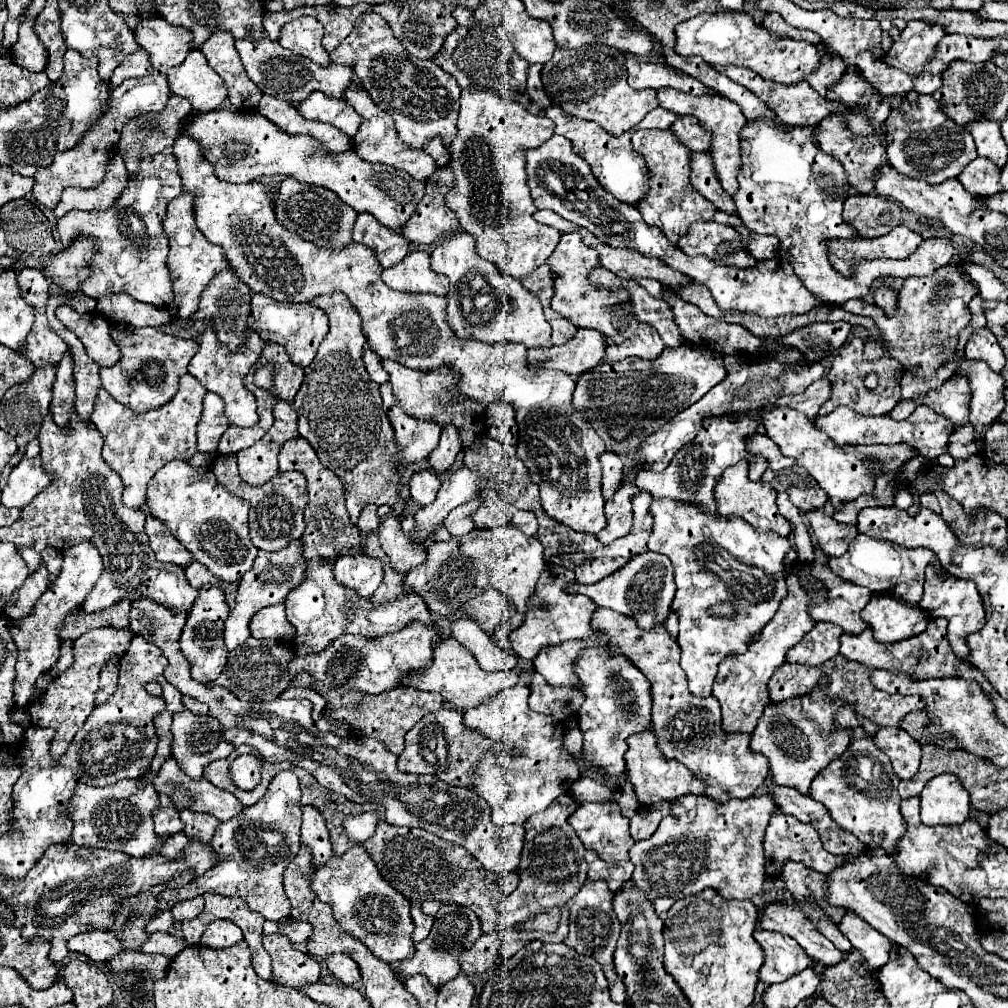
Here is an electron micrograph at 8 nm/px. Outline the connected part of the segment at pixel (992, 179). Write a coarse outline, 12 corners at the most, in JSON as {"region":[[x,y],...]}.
{"region":[[982,156],[958,180],[974,196],[1002,192],[1000,168]]}

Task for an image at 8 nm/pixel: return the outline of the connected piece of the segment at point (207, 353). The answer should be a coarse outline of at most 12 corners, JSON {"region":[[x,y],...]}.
{"region":[[208,326],[188,364],[206,390],[224,400],[232,426],[258,422],[244,376],[264,342],[250,330],[238,352]]}

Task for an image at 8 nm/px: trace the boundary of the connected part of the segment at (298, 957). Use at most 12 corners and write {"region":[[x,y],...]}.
{"region":[[286,936],[262,938],[272,958],[272,982],[292,986],[314,984],[320,964],[304,966],[308,956]]}

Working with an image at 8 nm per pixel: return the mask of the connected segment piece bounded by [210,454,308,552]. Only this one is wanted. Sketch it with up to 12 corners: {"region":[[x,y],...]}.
{"region":[[236,454],[212,472],[250,502],[250,540],[276,552],[304,530],[306,478],[280,472],[262,486],[238,476]]}

